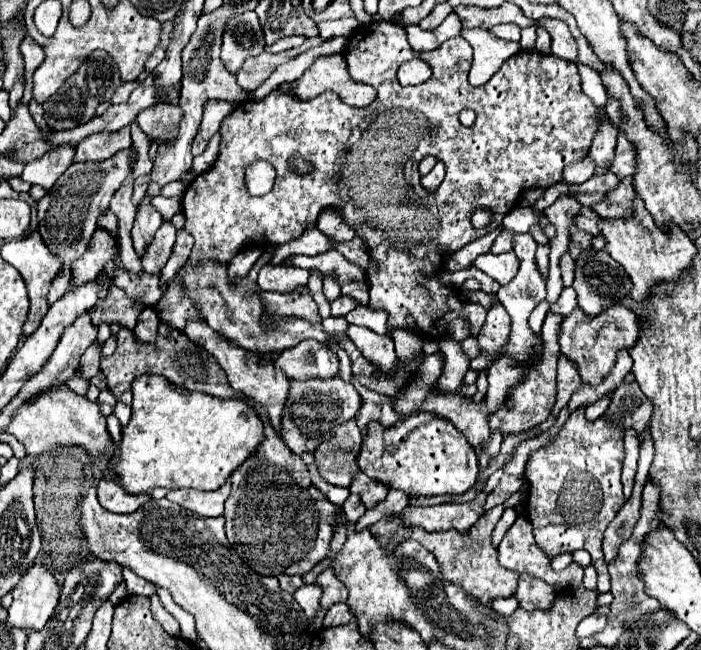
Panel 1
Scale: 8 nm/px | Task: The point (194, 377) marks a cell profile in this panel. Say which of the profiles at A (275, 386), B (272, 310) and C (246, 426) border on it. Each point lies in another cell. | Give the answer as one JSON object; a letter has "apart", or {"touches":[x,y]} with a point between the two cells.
{"A":{"touches":[216,361]},"B":"apart","C":{"touches":[180,386]}}

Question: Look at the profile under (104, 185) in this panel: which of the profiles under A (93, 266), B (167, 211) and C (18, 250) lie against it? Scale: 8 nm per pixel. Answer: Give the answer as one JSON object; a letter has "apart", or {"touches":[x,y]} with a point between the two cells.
{"A":{"touches":[85,250]},"B":"apart","C":{"touches":[49,248]}}

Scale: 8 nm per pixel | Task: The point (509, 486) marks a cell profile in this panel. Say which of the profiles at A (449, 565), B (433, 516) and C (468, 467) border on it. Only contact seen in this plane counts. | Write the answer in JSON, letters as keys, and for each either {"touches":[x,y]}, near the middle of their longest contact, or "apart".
{"A":{"touches":[493,506]},"B":{"touches":[484,503]},"C":"apart"}

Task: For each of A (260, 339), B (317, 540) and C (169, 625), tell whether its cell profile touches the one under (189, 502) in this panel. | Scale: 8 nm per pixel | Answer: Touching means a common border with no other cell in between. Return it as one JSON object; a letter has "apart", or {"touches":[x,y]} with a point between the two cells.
{"A":"apart","B":{"touches":[228,496]},"C":"apart"}

